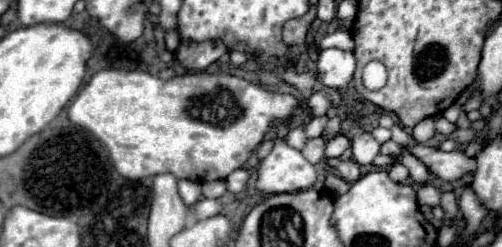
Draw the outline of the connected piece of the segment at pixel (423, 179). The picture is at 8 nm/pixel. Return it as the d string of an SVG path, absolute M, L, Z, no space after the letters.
M403 149L403 157L401 157L401 163L409 169L409 175L411 175L411 179L417 183L417 185L425 185L427 181L429 181L429 171L427 171L427 167L415 157L415 155L411 155L407 149Z

